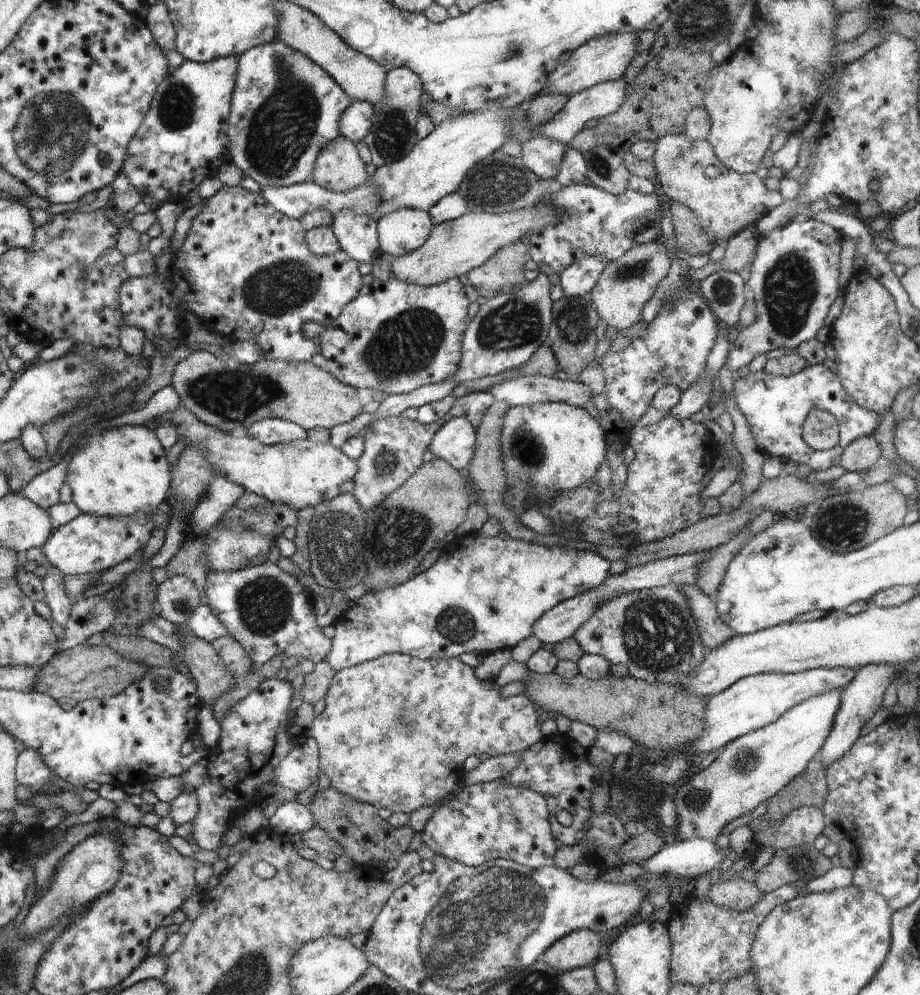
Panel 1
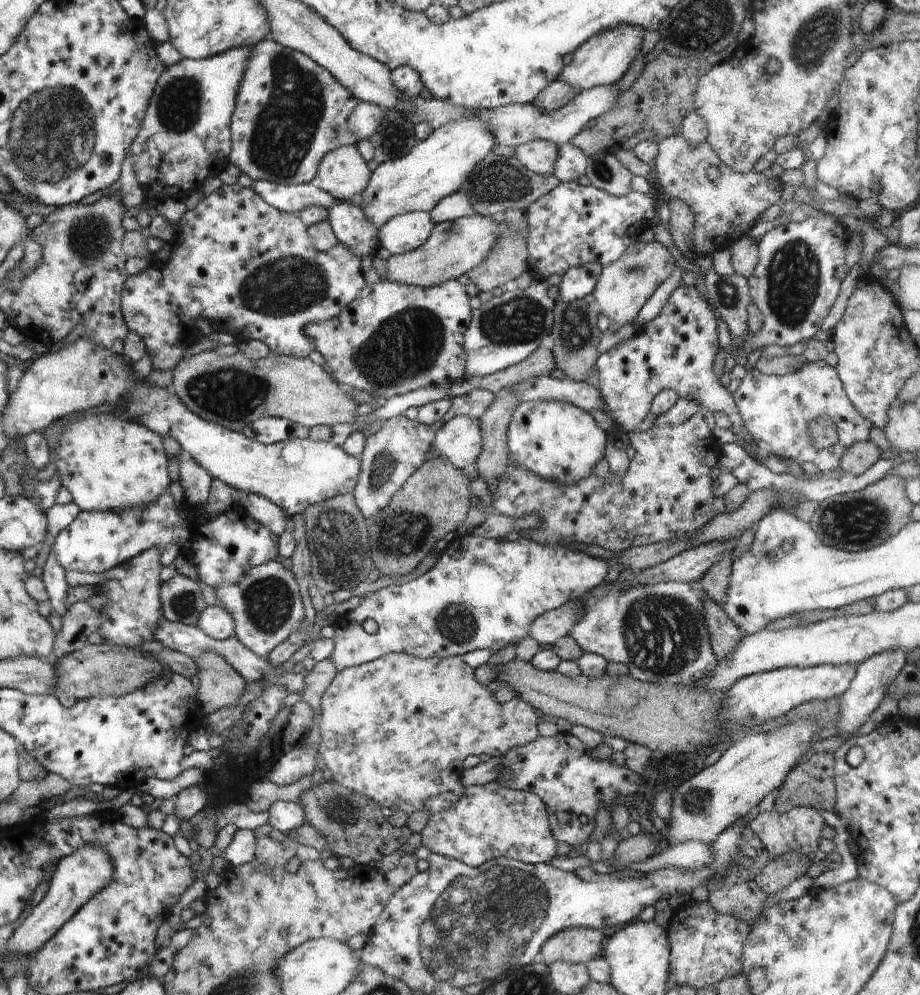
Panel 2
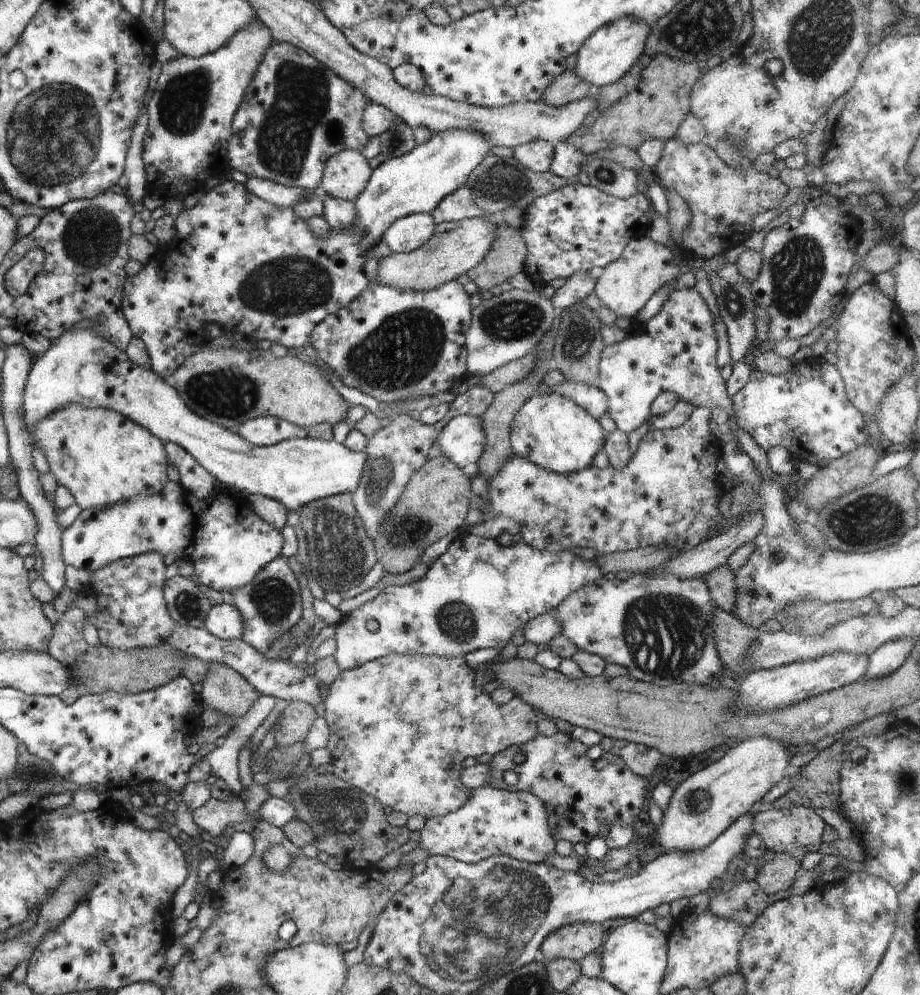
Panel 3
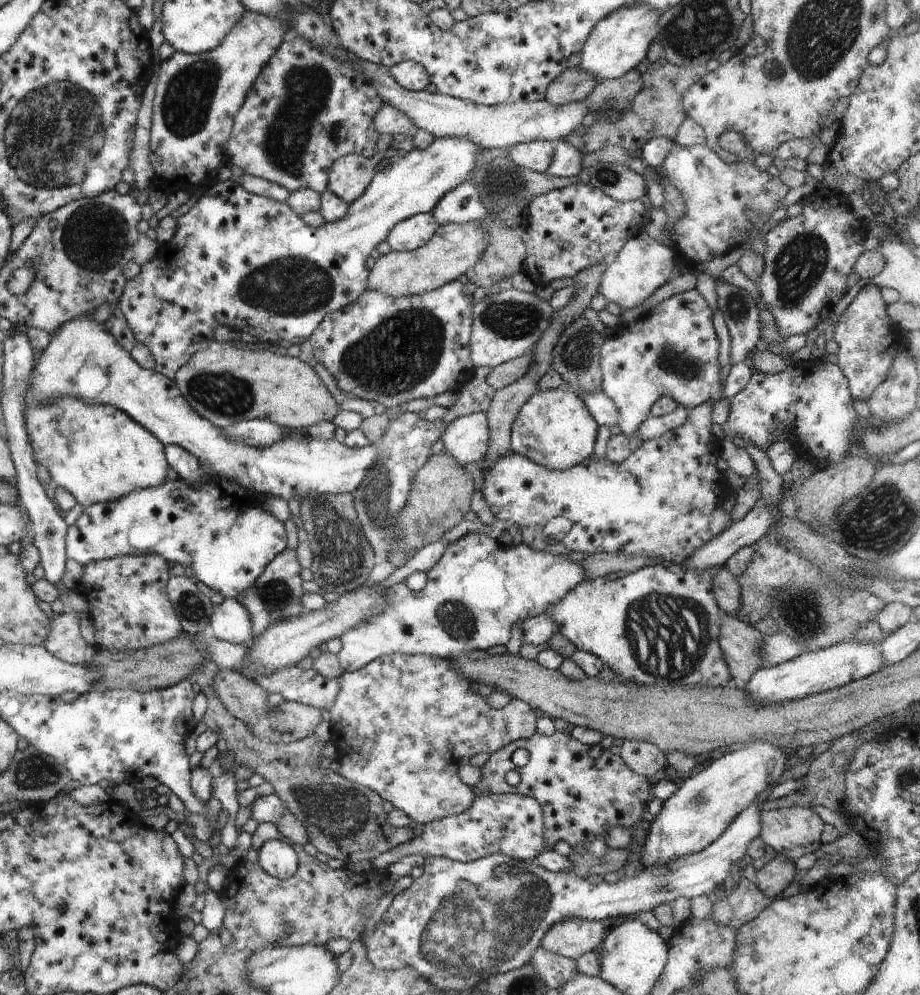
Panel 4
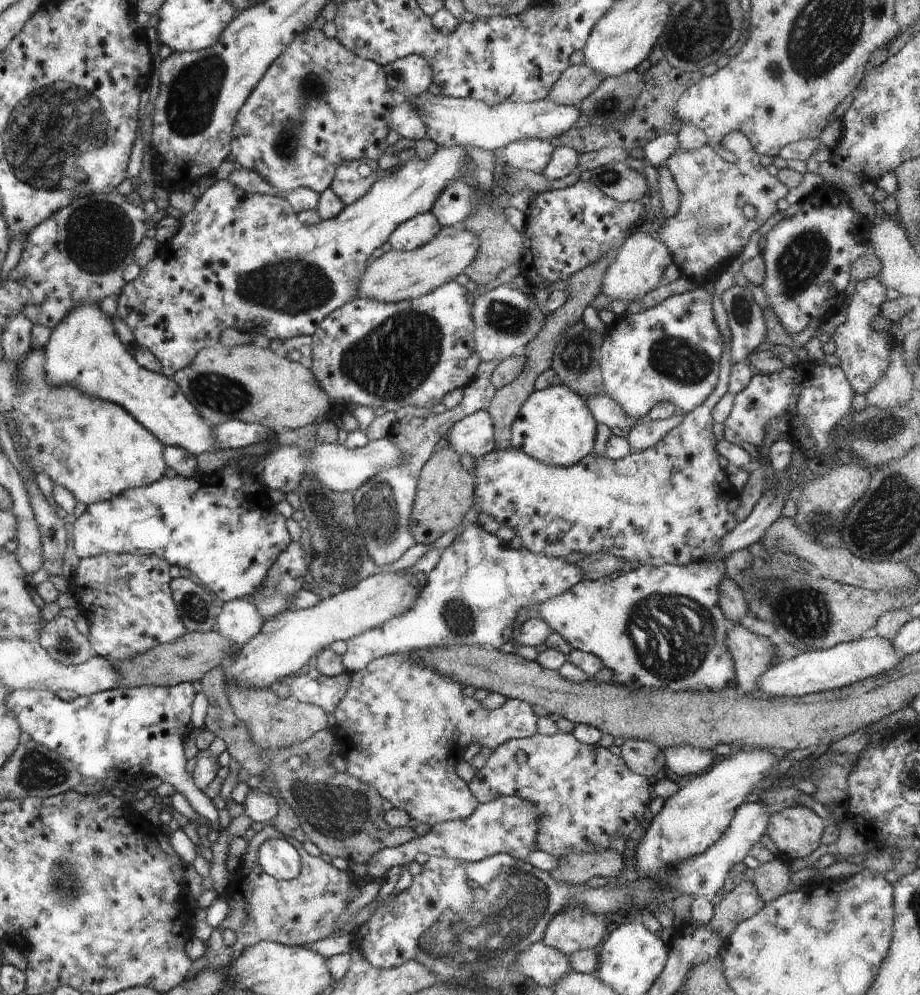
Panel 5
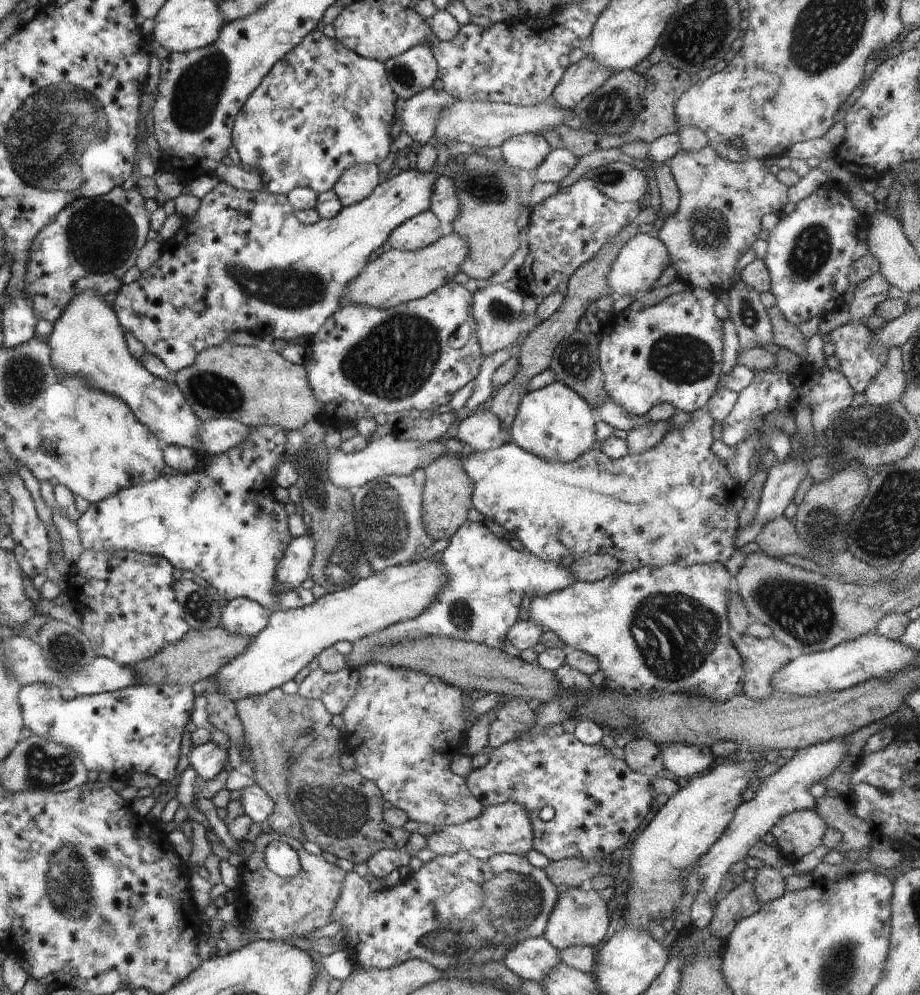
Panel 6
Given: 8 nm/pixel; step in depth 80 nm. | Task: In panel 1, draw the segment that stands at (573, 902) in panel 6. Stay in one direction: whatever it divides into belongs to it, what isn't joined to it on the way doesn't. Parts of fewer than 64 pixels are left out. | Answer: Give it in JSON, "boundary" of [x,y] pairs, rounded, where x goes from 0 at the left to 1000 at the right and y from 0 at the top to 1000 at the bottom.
{"boundary":[[[639,934],[622,936],[599,949],[587,962],[609,978],[641,970],[650,965],[653,944],[651,938]]]}

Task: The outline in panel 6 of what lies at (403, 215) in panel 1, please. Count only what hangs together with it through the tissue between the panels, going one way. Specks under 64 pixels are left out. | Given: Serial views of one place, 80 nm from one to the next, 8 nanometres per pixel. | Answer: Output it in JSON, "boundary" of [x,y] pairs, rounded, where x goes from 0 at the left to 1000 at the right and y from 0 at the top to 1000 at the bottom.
{"boundary":[[[465,210],[432,227],[422,238],[421,248],[453,252],[479,240],[486,231],[478,220]]]}

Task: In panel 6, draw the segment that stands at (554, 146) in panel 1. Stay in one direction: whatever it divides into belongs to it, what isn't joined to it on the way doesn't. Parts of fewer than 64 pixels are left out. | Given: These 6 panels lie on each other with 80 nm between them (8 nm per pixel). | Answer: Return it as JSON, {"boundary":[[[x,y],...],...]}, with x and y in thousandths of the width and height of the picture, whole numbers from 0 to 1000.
{"boundary":[[[585,134],[555,137],[543,146],[543,149],[547,153],[546,163],[559,171],[565,169],[579,173],[600,151],[596,142]]]}

